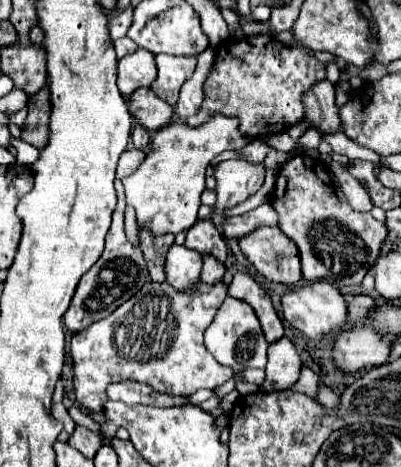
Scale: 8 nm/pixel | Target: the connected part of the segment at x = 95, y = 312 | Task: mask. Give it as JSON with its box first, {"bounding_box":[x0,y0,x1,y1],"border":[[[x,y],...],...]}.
{"bounding_box":[64,180,148,334],"border":[[[116,180],[116,194],[118,194],[118,204],[112,214],[112,226],[106,234],[106,248],[102,256],[98,258],[98,262],[80,278],[72,304],[68,312],[64,314],[64,324],[72,334],[102,318],[108,318],[122,302],[126,302],[126,298],[130,298],[136,290],[140,290],[148,282],[148,270],[146,270],[142,252],[132,248],[132,244],[126,240],[126,234],[124,234],[126,198],[124,198],[124,186],[120,180]]]}

